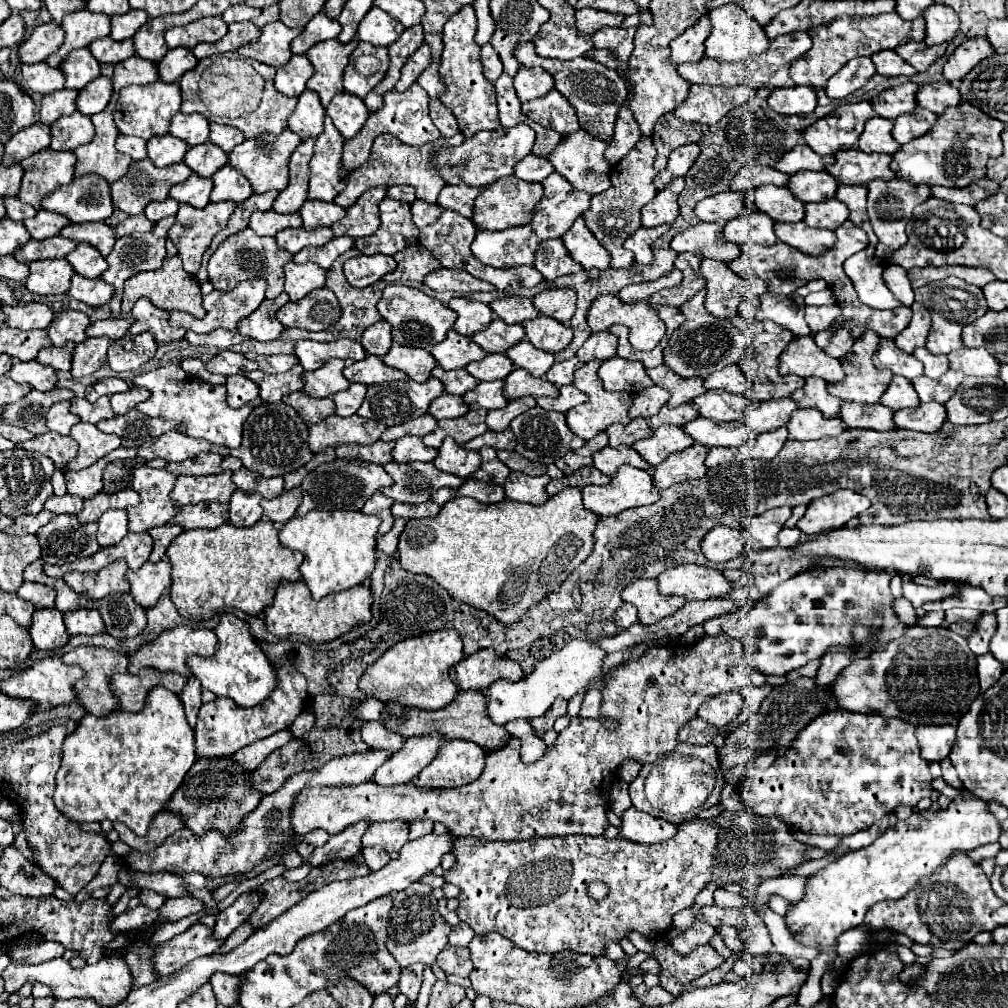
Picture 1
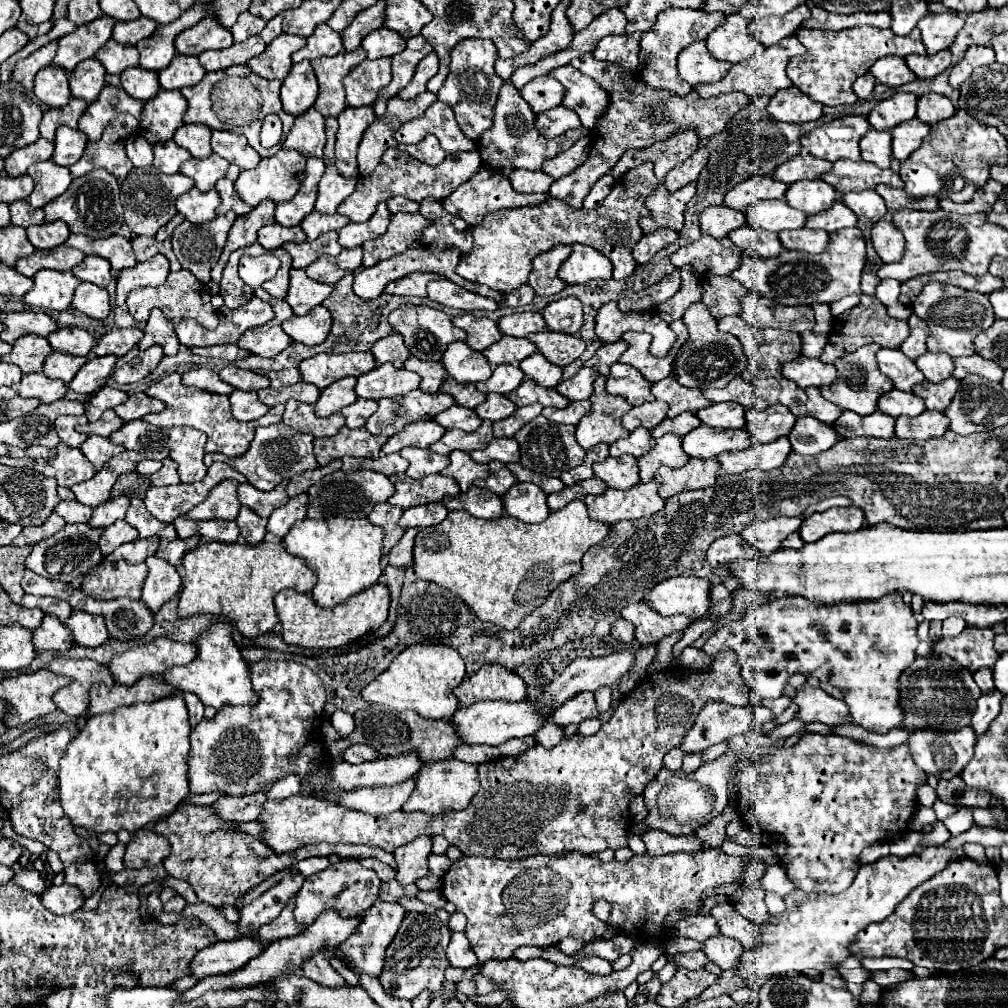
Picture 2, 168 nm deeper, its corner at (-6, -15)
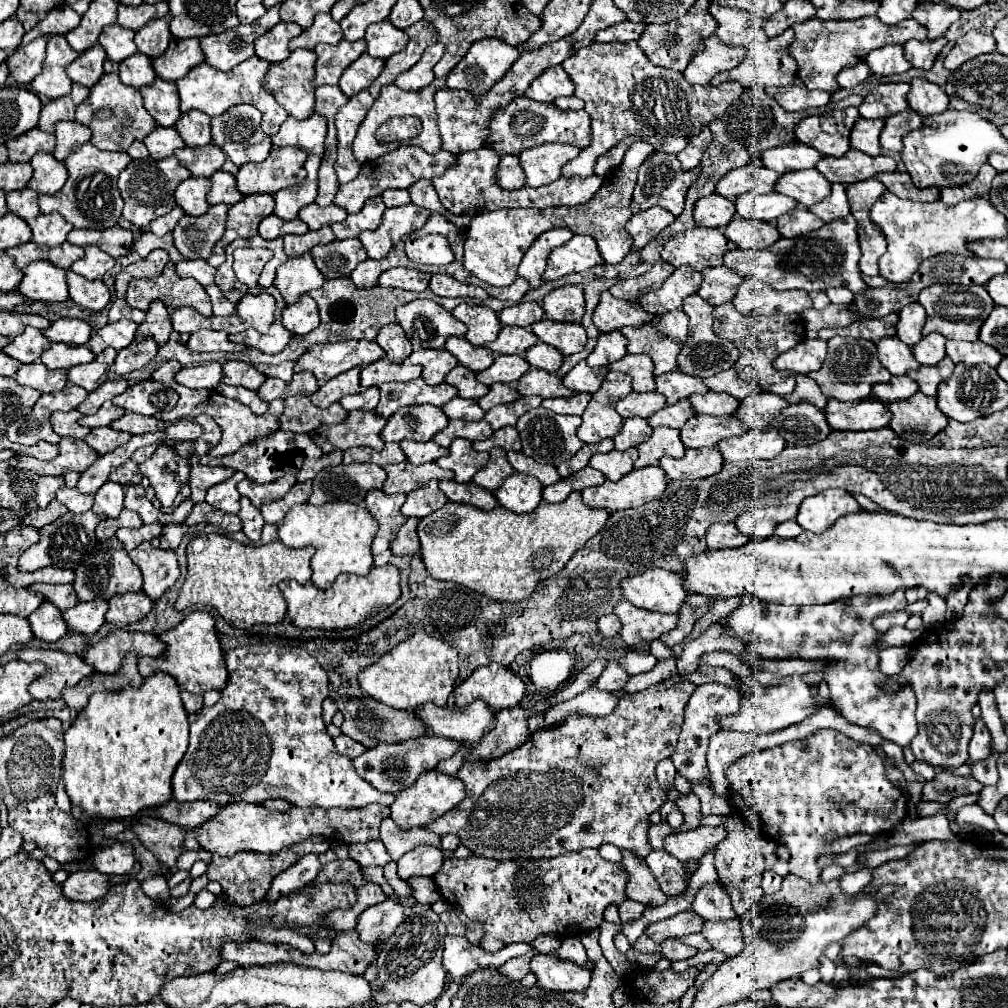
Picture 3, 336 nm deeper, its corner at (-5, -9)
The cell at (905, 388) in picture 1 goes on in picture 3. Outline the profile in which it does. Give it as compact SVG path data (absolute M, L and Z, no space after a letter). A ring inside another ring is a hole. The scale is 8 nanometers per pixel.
M903 375L903 377L893 377L889 383L875 385L873 395L883 403L893 403L893 401L901 401L905 397L911 397L915 391L919 391L917 383L911 377Z

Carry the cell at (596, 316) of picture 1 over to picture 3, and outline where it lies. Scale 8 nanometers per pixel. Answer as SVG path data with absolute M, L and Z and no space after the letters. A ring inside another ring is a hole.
M605 291L601 295L601 301L599 301L599 305L595 307L595 313L593 313L593 323L603 333L621 329L625 325L639 327L639 325L647 323L649 319L653 319L653 315L645 313L639 303L615 299L609 291Z

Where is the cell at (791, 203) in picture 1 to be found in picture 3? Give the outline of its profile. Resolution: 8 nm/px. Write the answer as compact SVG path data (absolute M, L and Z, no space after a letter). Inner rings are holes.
M771 191L767 195L759 193L743 193L735 199L735 209L739 217L757 219L757 221L775 221L779 215L789 213L795 209L795 201L787 195Z

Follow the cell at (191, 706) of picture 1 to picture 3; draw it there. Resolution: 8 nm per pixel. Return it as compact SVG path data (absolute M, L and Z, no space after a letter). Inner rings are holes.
M183 691L183 693L181 693L181 699L183 699L183 703L185 703L185 711L187 711L187 713L195 713L195 711L199 711L199 709L203 707L203 697L201 697L201 695Z

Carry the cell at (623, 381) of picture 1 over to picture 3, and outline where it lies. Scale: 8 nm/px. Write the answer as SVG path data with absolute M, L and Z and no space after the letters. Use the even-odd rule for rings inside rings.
M625 355L623 359L611 365L613 371L629 373L633 377L633 391L655 391L655 375L653 361L647 355Z

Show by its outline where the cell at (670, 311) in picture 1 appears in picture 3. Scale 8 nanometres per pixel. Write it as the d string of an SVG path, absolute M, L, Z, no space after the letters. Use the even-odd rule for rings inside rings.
M675 309L665 315L655 315L641 327L623 327L629 353L645 353L655 363L655 375L663 375L677 367L677 355L687 339L687 315Z

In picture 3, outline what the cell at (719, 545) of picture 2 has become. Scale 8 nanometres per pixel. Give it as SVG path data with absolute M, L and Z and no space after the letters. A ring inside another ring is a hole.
M715 523L707 529L707 547L723 549L723 547L741 547L749 539L739 533L735 523Z

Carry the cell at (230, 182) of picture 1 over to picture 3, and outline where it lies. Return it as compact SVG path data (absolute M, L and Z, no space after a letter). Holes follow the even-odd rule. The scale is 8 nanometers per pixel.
M217 171L211 175L211 191L207 195L209 205L215 203L225 203L225 205L235 205L243 199L243 195L235 187L235 177L225 171Z

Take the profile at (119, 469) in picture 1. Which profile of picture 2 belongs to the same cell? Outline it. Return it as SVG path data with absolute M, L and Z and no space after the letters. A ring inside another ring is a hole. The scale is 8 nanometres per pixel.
M124 473L118 477L116 485L112 487L112 499L120 497L120 495L128 495L130 499L134 497L144 497L146 491L148 491L150 483L148 483L148 477L140 475L140 473Z

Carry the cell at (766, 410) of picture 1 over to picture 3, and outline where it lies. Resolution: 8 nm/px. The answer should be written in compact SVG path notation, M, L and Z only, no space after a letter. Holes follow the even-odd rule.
M753 393L741 401L735 417L745 429L765 429L787 407L787 401L775 393Z

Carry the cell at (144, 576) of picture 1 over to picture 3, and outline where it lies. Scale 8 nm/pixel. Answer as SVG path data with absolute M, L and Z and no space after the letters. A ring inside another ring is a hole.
M149 541L129 551L133 563L143 573L143 591L157 601L179 579L179 565L171 549L155 549Z

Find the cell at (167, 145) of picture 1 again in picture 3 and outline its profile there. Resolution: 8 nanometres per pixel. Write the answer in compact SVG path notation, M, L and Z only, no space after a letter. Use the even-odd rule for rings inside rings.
M155 127L143 141L149 149L149 155L153 159L163 159L163 157L169 157L173 155L175 149L181 149L185 143L183 139L179 137L177 129L173 127L167 127L167 129L161 129L161 127Z

